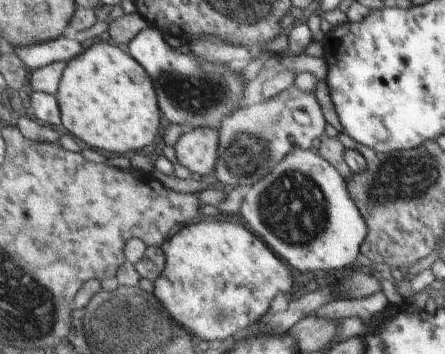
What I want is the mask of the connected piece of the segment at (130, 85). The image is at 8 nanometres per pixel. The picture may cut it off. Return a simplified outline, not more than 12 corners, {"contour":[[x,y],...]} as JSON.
{"contour":[[117,44],[67,61],[56,99],[82,146],[153,143],[152,79]]}

